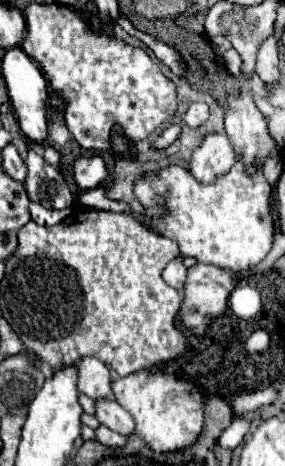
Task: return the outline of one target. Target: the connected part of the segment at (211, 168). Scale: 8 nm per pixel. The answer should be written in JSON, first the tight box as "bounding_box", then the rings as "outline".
{"bounding_box":[190,133,236,183],"outline":[[[210,133],[194,151],[190,173],[196,177],[198,183],[214,183],[218,177],[226,175],[234,163],[236,155],[232,155],[232,145],[228,143],[228,137],[220,133]]]}

